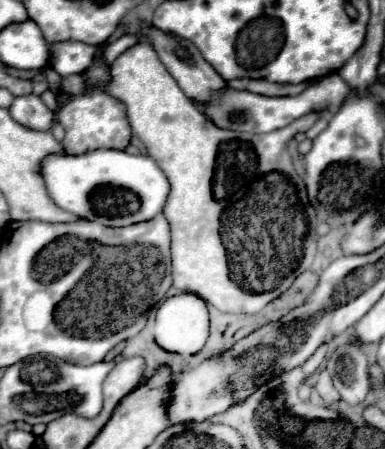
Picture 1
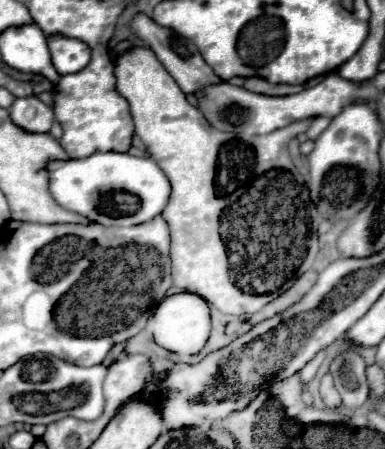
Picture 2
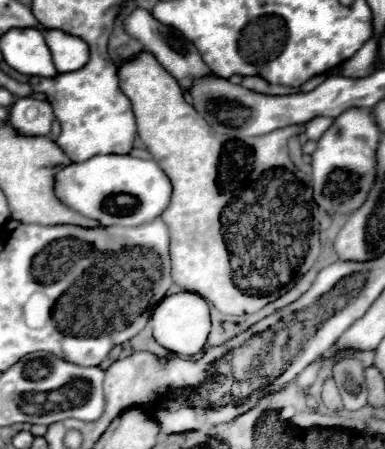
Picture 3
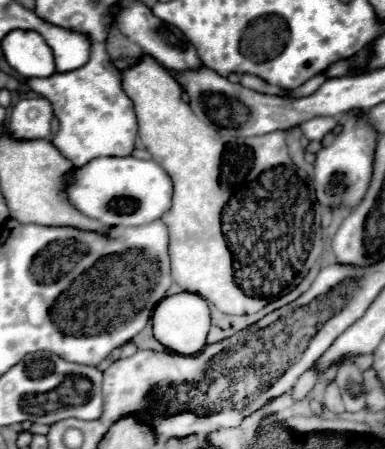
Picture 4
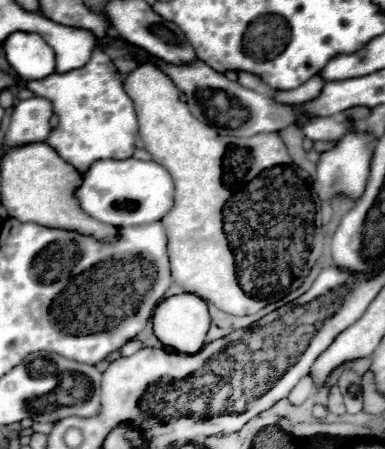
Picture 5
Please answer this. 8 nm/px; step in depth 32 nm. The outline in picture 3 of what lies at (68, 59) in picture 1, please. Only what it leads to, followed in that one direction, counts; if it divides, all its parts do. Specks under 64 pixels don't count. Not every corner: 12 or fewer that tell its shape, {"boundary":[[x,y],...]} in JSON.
{"boundary":[[44,32],[60,74],[90,60],[88,44],[66,32]]}

